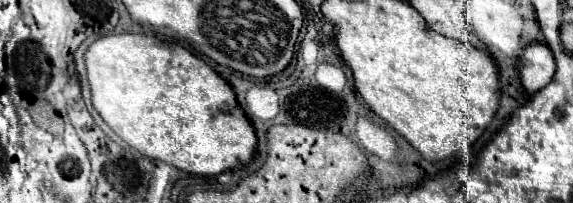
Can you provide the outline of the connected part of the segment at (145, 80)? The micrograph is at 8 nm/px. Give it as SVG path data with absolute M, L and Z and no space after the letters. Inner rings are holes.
M108 34L88 46L84 62L94 108L102 120L140 154L200 176L216 176L252 160L256 134L242 108L236 104L230 84L184 46L146 34Z

